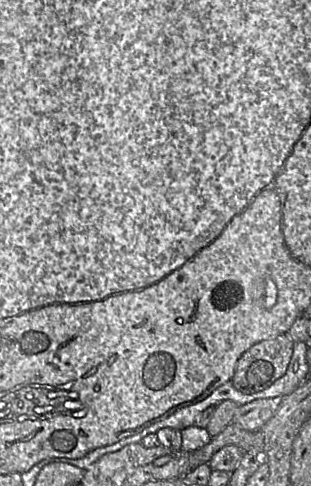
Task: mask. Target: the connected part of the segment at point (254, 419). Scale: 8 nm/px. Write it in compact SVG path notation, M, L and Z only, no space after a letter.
M284 396L261 398L238 407L232 422L248 431L260 430L276 413Z

